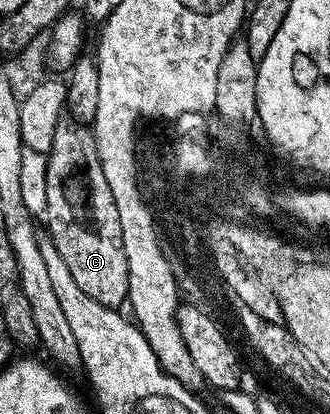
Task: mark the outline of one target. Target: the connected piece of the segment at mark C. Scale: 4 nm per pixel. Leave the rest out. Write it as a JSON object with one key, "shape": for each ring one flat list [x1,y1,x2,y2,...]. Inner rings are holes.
{"shape":[[72,119,58,124,48,160,47,203,43,214,43,221,49,224,48,240,53,241,59,255,63,255,63,263,67,263,75,283,79,283,79,291,91,295,95,303,103,303,109,309,124,306,129,295,129,272,127,255,123,251,123,231,119,223,119,210,115,208,115,195,111,195,111,187,107,187,92,132]]}

